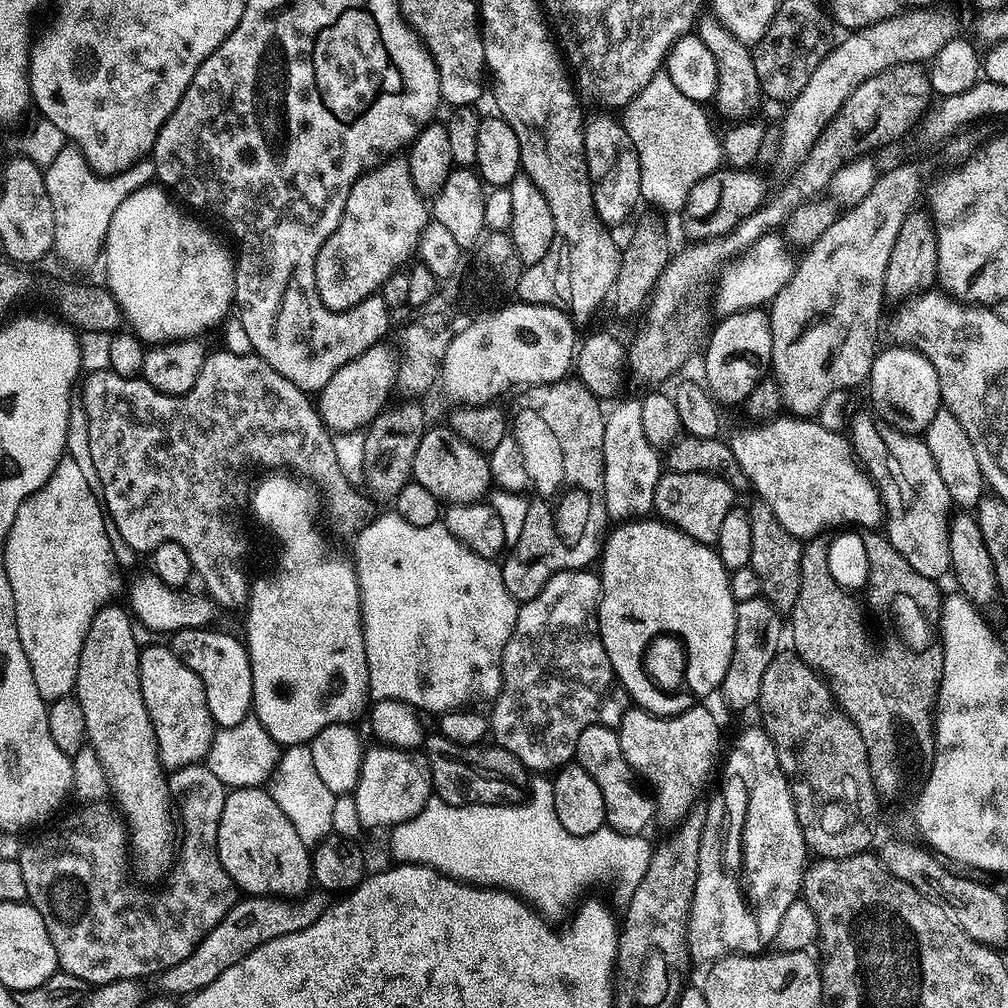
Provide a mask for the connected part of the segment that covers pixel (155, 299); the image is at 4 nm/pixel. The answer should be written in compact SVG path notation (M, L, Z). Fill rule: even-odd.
M149 186L139 188L134 194L130 194L126 198L126 202L122 202L122 206L118 206L118 210L114 210L114 218L110 218L110 230L104 239L104 251L102 253L102 265L104 264L104 272L108 275L106 287L108 291L111 292L113 298L118 302L120 309L123 310L127 327L149 345L162 344L169 340L190 340L203 337L203 332L210 331L215 324L216 327L223 325L226 317L234 308L234 301L236 299L236 287L234 286L236 261L233 253L231 251L228 253L227 250L195 220L195 218L197 219L195 215L192 215L192 217L187 216L187 214L192 215L185 211L163 187Z

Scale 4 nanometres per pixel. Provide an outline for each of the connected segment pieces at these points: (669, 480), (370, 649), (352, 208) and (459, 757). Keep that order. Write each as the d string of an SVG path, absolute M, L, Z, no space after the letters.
M665 471L654 490L652 503L655 515L672 524L690 538L709 546L715 545L722 521L737 503L738 492L721 475L710 473L680 474Z
M394 510L377 515L365 528L355 533L356 577L360 583L360 605L362 606L362 618L364 619L364 641L366 642L366 662L368 663L368 695L373 701L399 700L409 707L424 712L436 712L443 714L453 709L463 709L471 705L472 696L476 700L495 701L500 695L502 682L502 670L500 663L506 650L506 642L510 642L510 634L514 630L516 621L516 609L518 601L506 590L504 585L504 573L501 565L495 559L487 560L480 557L459 540L446 526L444 522L437 522L430 526L410 526Z
M393 155L376 168L369 168L361 174L346 198L342 222L338 222L334 234L330 234L330 238L322 242L322 250L318 250L314 278L324 305L335 312L345 312L347 308L358 306L358 302L362 302L368 296L377 295L386 278L403 269L404 263L416 256L416 247L429 219L429 205L416 188L416 183L412 181L412 171L403 155Z
M441 734L428 736L422 751L432 775L432 790L448 805L519 804L530 787L530 772L510 750L499 746L464 747L447 740Z

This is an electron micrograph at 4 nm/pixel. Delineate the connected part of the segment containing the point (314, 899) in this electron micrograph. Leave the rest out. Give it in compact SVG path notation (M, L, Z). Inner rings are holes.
M323 890L309 891L303 898L295 900L269 896L237 899L236 905L224 915L222 922L204 935L188 958L182 958L176 966L159 973L159 991L172 998L187 998L194 992L202 991L214 982L214 978L218 978L218 974L230 970L234 962L242 962L242 958L258 950L258 946L274 938L286 938L286 934L298 934L298 930L306 930L306 926L314 926L314 922L318 922L321 914L328 909L329 903L329 893Z

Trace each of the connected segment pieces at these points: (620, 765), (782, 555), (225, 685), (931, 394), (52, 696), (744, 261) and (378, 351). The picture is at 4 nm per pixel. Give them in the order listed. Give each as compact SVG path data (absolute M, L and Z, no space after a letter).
M601 724L586 726L576 743L575 763L580 764L586 773L594 778L595 785L602 790L602 802L606 802L604 822L620 836L638 836L644 827L657 815L655 799L651 795L643 796L635 784L632 767L622 754L622 742L616 728L607 728Z
M753 499L752 505L747 505L746 511L750 518L750 558L754 574L758 574L762 582L762 595L781 613L791 613L794 602L798 598L800 585L800 559L802 558L801 541L778 518L774 518L774 510L766 506L762 499Z
M215 627L187 628L171 633L170 647L198 678L206 690L206 702L213 721L221 729L234 728L250 716L252 706L252 671L243 639L235 640L228 632L216 632Z
M891 346L877 351L866 389L872 395L871 407L887 424L903 432L923 433L934 414L942 407L938 374L922 353L911 346Z
M72 454L64 455L48 481L34 494L30 494L22 506L18 506L18 514L14 514L14 526L10 526L10 534L2 550L6 578L10 578L10 590L14 594L18 638L22 642L26 662L30 662L34 686L38 686L38 694L42 694L45 702L73 695L82 642L86 642L86 630L90 630L94 614L98 614L98 610L109 603L116 592L118 565L108 537L110 524L101 497L86 468L85 472Z
M779 231L767 232L754 244L749 252L739 257L728 271L719 279L714 300L717 313L729 316L735 312L744 312L748 308L771 305L772 299L790 282L796 272L797 257L792 257L789 241Z
M388 342L370 346L370 350L366 350L366 354L358 354L354 362L346 362L346 366L342 366L342 370L338 370L338 374L334 374L334 378L330 378L318 393L318 407L325 427L333 433L358 432L367 428L379 412L389 407L388 395L392 388L394 392L397 387L397 365L397 353L392 353Z

